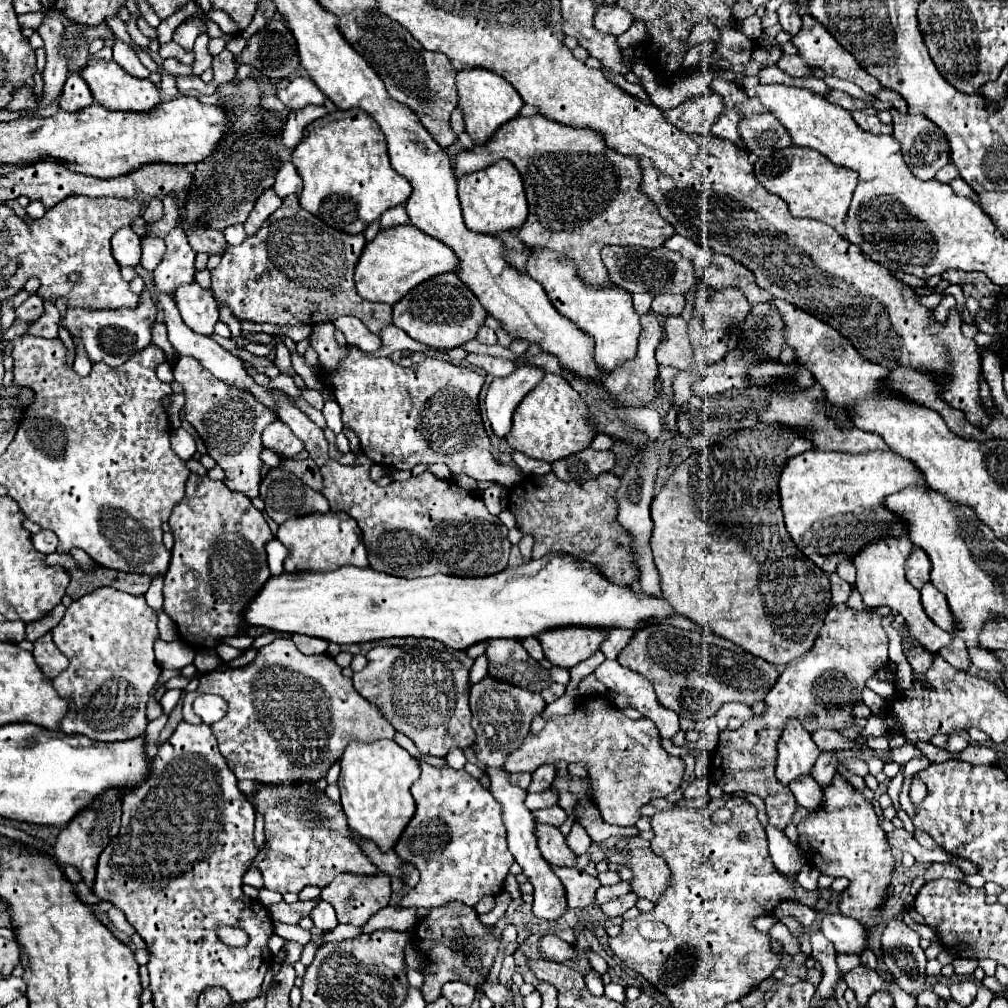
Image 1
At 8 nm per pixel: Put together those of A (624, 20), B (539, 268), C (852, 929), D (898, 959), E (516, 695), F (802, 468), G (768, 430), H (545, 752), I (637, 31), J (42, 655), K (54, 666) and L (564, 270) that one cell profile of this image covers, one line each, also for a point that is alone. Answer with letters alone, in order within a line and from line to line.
A
B L
C
D
E
F
G
H
I
J K

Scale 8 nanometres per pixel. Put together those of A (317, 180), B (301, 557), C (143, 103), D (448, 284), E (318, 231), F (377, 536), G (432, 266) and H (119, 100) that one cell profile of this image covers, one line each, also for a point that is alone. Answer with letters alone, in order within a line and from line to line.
A
B
C H
D
E
F
G

